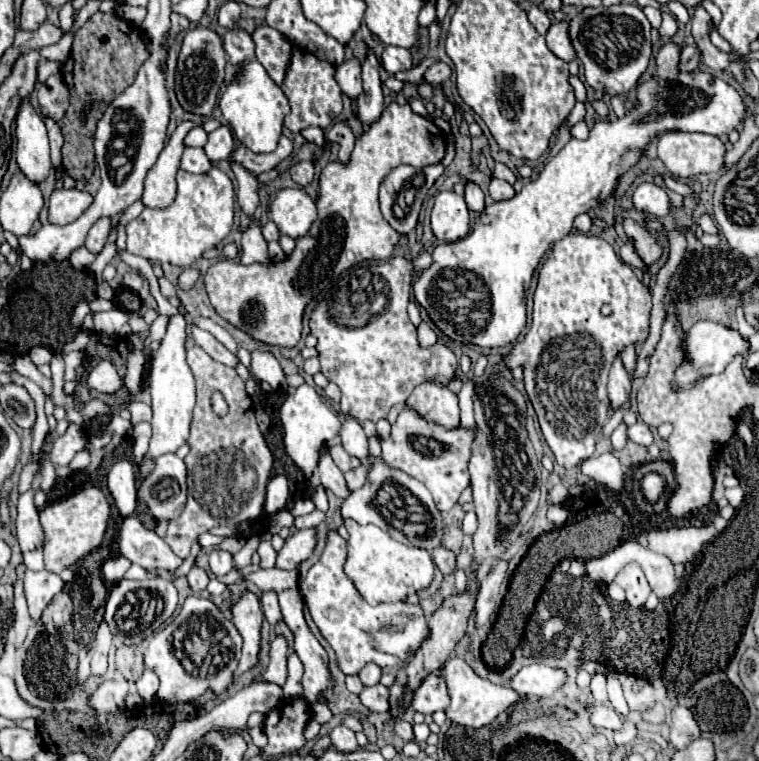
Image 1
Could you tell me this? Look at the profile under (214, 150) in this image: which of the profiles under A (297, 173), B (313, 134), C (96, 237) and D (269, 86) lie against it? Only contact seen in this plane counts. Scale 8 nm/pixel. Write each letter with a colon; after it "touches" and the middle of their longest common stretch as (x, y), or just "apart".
A: apart
B: apart
C: apart
D: touches (232, 133)

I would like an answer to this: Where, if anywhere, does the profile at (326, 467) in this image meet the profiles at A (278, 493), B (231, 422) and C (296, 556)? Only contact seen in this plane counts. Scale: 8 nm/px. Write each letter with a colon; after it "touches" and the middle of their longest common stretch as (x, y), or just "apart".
A: apart
B: apart
C: apart

